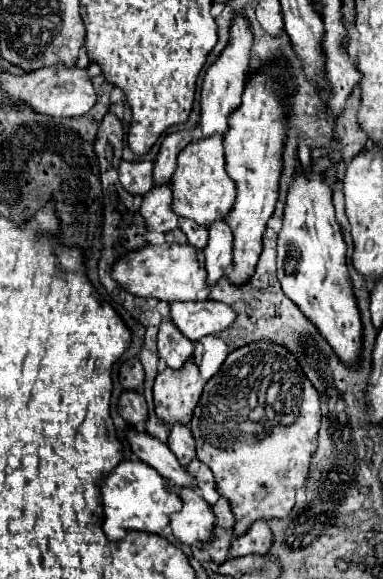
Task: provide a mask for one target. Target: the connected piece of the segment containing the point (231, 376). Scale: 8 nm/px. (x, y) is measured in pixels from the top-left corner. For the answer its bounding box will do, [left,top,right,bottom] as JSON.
[189,341,319,561]

